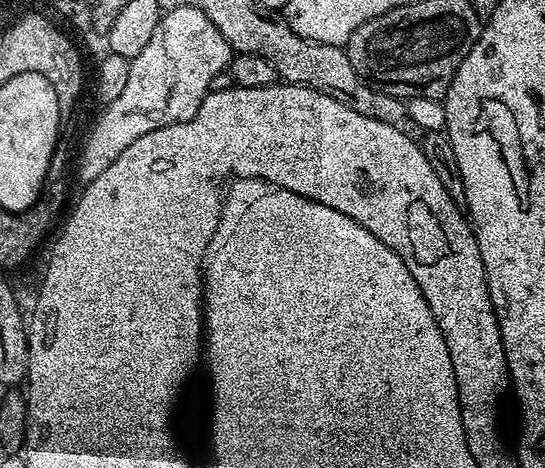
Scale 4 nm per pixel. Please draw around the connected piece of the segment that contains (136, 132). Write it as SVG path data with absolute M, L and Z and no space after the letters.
M176 8L172 12L163 13L158 22L158 30L154 30L150 42L146 42L146 47L142 49L142 54L130 62L130 75L126 78L122 94L103 105L104 113L93 122L92 129L80 148L81 181L87 182L102 174L102 170L106 170L106 166L110 166L110 162L114 162L114 158L118 158L118 154L130 146L130 142L142 138L142 134L150 134L150 130L158 130L167 124L177 124L179 120L196 113L198 106L202 106L205 96L215 85L216 77L229 67L233 56L233 50L226 38L222 38L218 26L214 26L214 22L202 14L202 10Z

